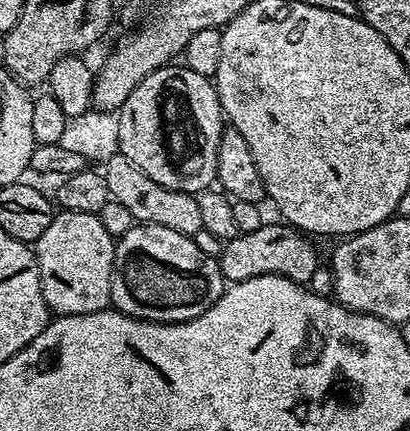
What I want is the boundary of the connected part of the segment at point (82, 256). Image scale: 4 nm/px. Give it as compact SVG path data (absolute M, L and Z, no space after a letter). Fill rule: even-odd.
M64 210L55 214L36 244L44 301L55 316L96 313L111 306L115 242L115 236L100 225L97 215Z

